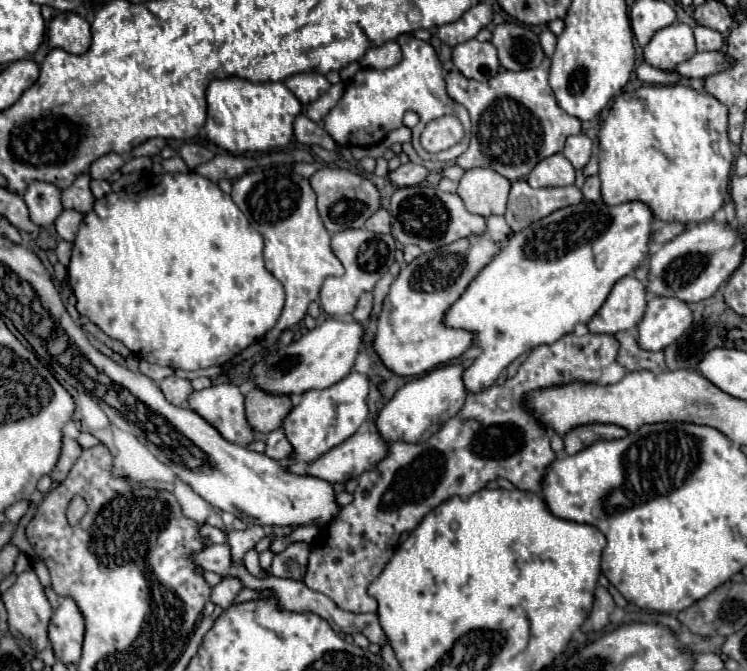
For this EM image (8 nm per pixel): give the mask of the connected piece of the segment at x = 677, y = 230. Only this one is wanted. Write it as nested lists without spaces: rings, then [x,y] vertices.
[[[664,223],[664,225],[660,225],[660,227],[652,233],[650,243],[656,243],[656,245],[668,243],[668,241],[672,241],[676,235],[680,235],[684,229],[686,229],[686,225],[680,225],[680,223]]]

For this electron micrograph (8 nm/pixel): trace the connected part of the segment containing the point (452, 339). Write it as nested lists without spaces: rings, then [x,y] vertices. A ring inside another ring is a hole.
[[[470,237],[460,239],[458,243],[452,243],[444,249],[424,253],[422,257],[400,269],[382,303],[382,311],[376,319],[376,333],[372,339],[372,349],[392,373],[402,377],[422,375],[442,363],[460,357],[472,345],[472,333],[444,327],[442,317],[444,311],[464,293],[476,273],[496,255],[496,251],[498,245],[490,241],[490,237]]]

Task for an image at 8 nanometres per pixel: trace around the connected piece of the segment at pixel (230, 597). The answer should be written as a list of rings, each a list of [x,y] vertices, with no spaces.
[[[222,577],[222,581],[212,589],[210,601],[214,605],[220,605],[222,609],[226,609],[228,605],[232,605],[232,601],[236,599],[236,595],[244,589],[244,583],[238,577]]]

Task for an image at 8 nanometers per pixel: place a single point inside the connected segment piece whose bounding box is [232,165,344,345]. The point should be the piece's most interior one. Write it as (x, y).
(280, 205)

